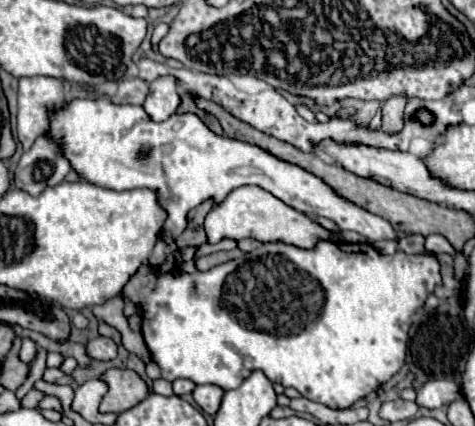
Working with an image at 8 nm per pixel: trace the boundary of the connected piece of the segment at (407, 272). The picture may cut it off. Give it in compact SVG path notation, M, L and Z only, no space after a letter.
M321 241L317 243L315 249L299 249L293 245L285 245L285 243L269 243L269 245L261 245L259 249L233 259L225 265L217 265L205 273L181 273L179 277L173 273L167 273L163 277L153 275L149 271L147 265L143 265L139 269L139 273L129 281L129 285L123 289L123 297L131 299L133 303L139 303L143 307L143 339L149 347L151 359L161 367L161 375L167 381L175 381L179 377L183 379L191 379L197 385L217 385L223 391L229 389L237 389L249 375L253 369L261 369L273 383L281 383L283 387L293 387L297 389L303 397L329 405L345 409L349 405L353 405L357 399L361 399L363 395L375 391L379 385L387 383L405 363L405 353L407 353L407 333L409 327L413 323L413 317L423 309L427 297L435 291L437 285L443 285L441 281L441 273L439 273L439 261L433 253L417 253L417 255L409 255L403 251L397 251L393 255L383 255L379 253L373 245L369 243L331 243L331 241Z

